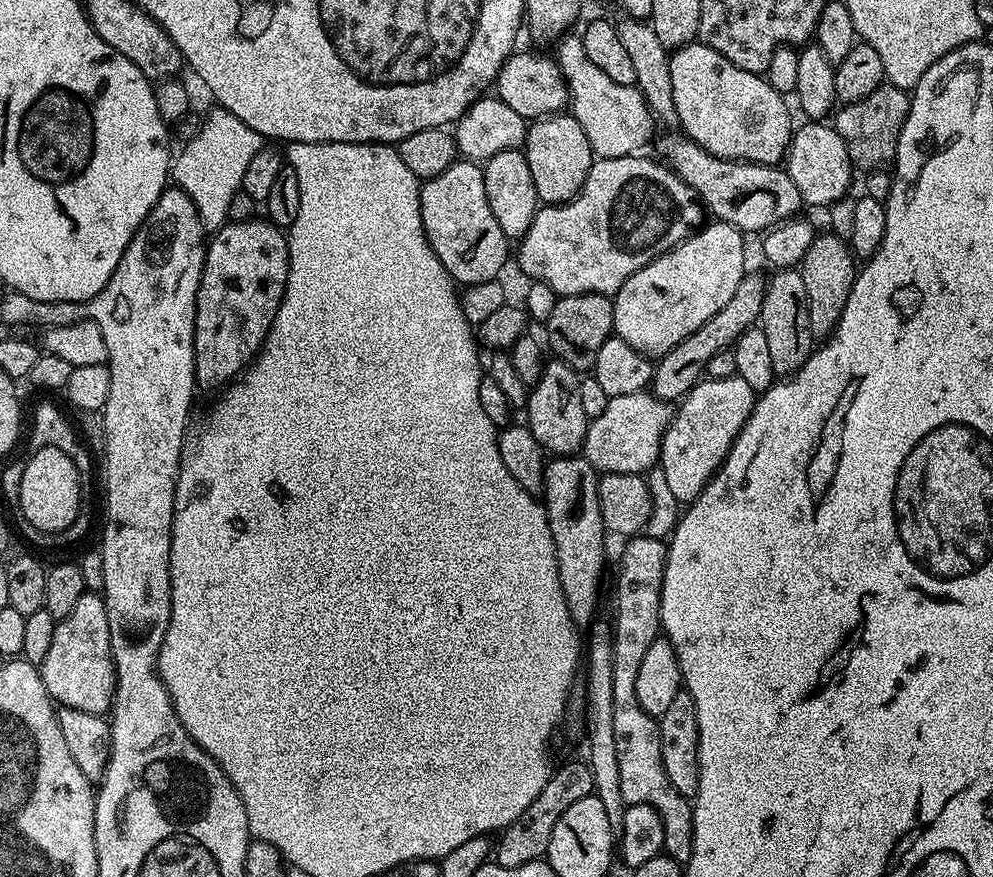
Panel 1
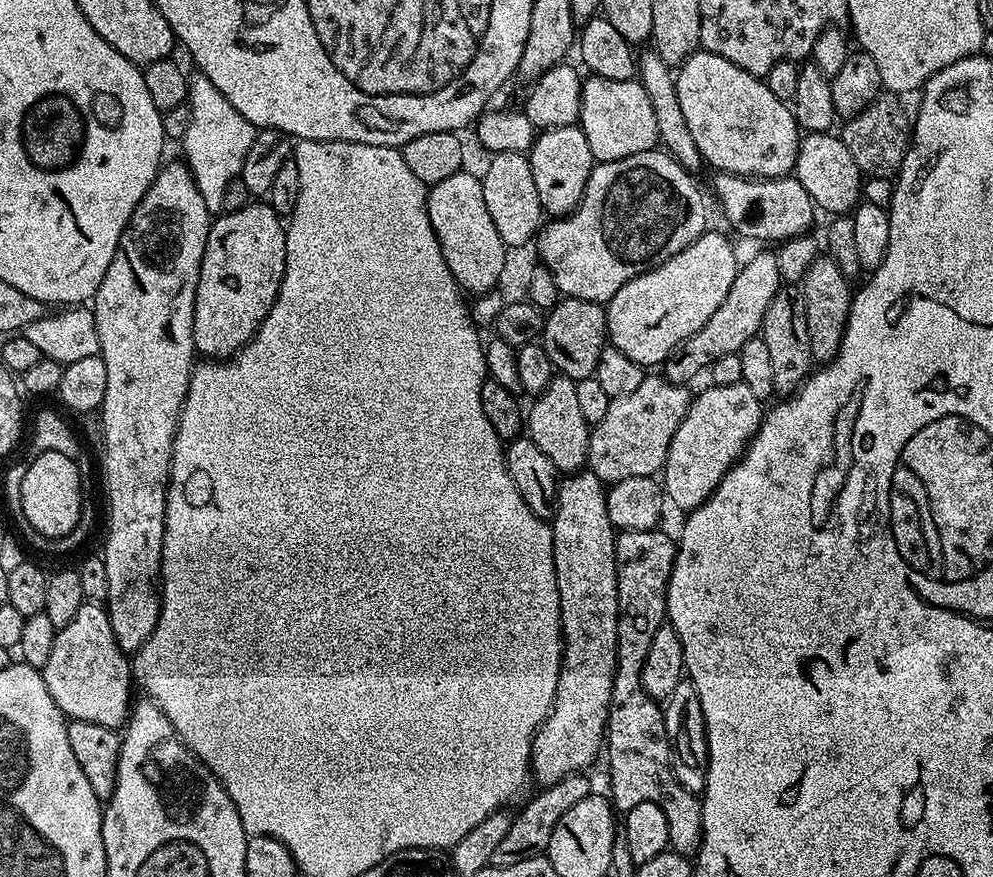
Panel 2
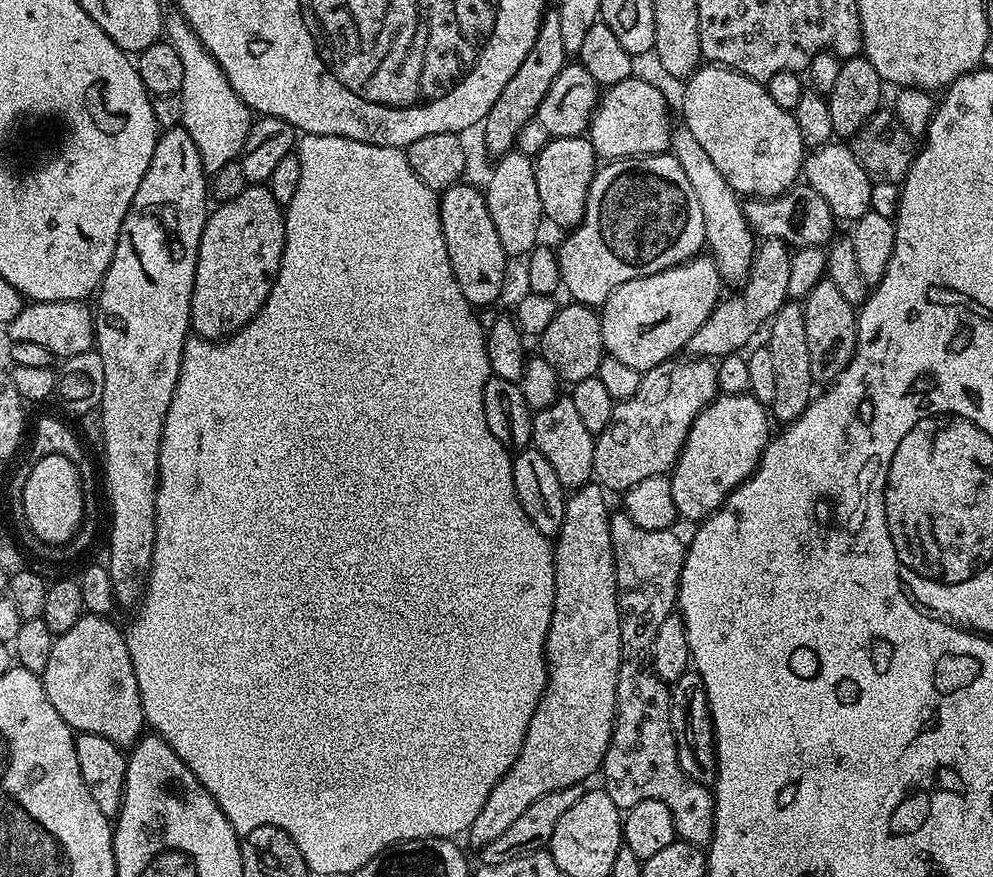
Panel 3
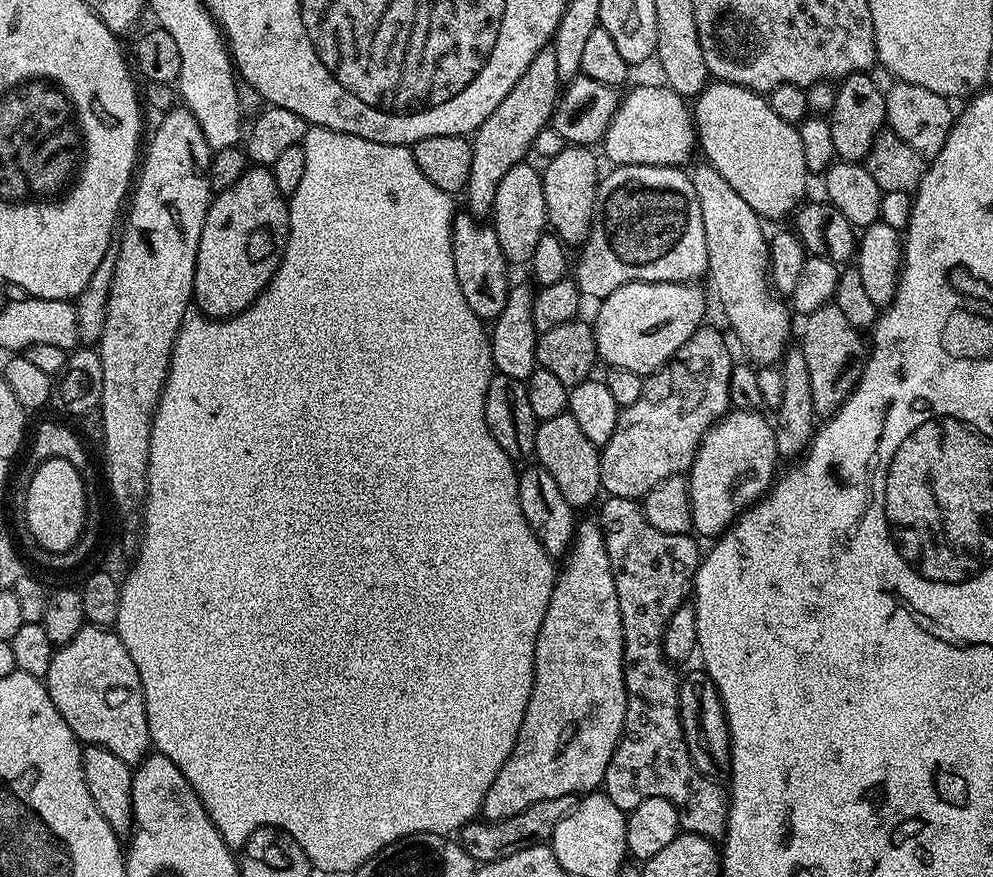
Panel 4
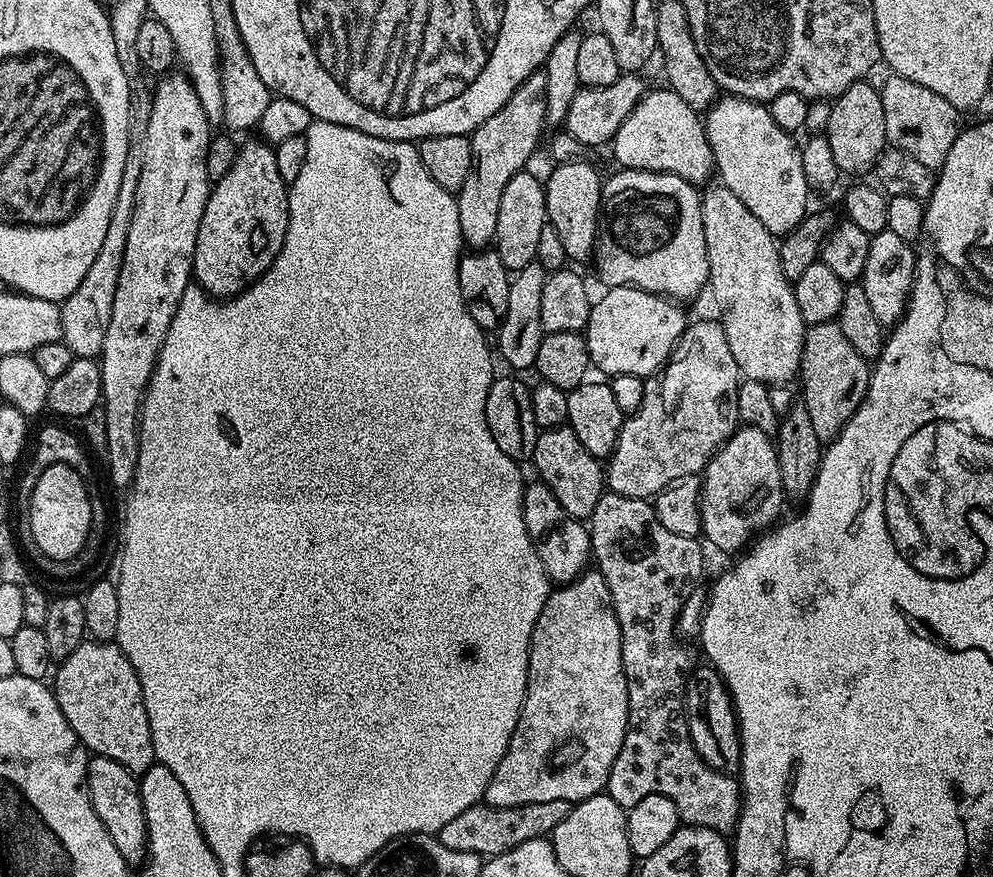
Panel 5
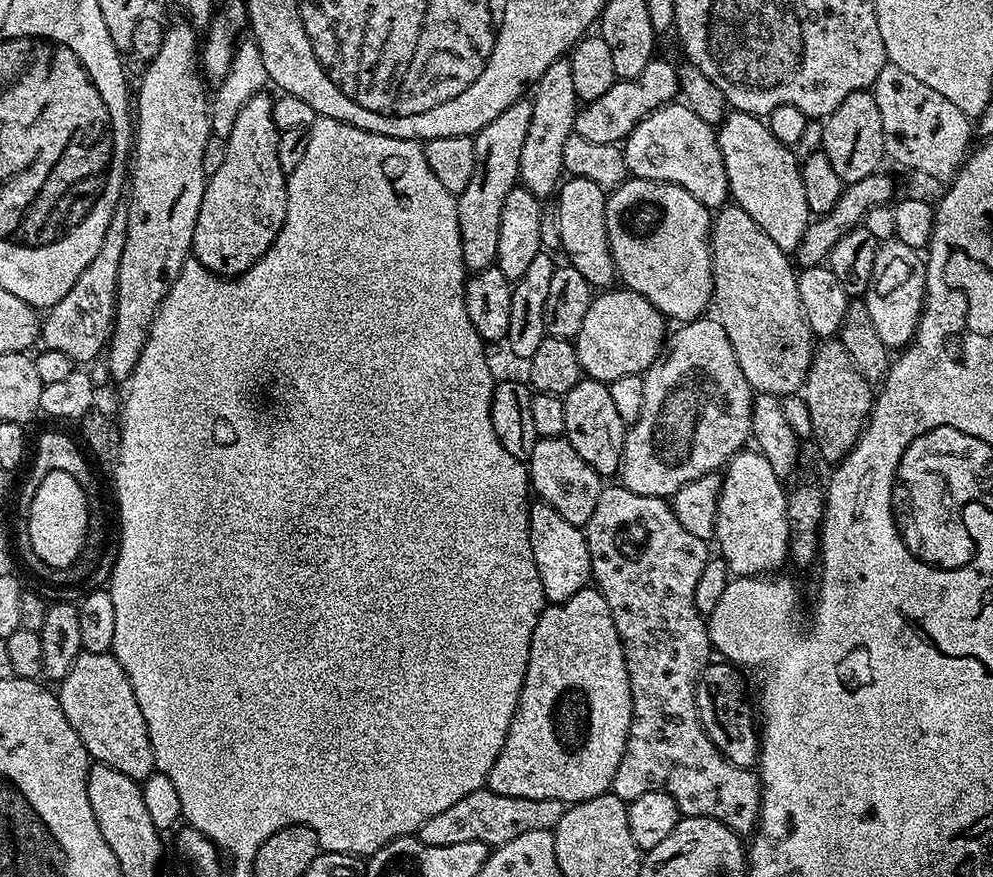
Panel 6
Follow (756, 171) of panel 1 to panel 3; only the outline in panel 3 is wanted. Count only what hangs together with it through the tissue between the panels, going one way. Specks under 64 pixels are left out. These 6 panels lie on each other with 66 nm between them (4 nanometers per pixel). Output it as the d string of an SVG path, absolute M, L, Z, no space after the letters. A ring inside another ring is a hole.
M793 186L780 196L771 196L769 200L749 199L744 204L744 217L757 237L780 240L793 249L824 248L831 245L837 235L838 221L835 214L830 206L826 206L822 194L807 186Z

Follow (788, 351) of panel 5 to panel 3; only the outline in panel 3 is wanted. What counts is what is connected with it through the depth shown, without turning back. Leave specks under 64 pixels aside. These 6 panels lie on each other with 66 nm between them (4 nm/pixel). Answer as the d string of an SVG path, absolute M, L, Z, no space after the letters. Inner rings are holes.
M683 126L673 127L671 155L676 157L678 166L686 173L690 186L698 197L698 206L702 206L704 219L704 243L707 251L714 257L721 281L728 280L735 286L743 285L748 279L748 272L752 269L753 257L758 247L757 237L748 227L744 217L744 204L741 197L732 191L730 182L722 178L718 166L706 155L706 149L690 134L690 130Z

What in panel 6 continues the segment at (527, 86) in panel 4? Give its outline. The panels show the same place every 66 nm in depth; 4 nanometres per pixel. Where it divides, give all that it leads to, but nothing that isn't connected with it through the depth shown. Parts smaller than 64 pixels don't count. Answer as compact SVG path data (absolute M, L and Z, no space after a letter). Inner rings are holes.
M522 98L506 106L506 110L502 110L494 122L482 126L482 130L474 137L474 174L466 190L456 197L462 258L469 273L481 272L496 263L502 206L506 202L506 194L517 187L520 179L522 145L526 142L526 130L530 130L531 113L531 99Z

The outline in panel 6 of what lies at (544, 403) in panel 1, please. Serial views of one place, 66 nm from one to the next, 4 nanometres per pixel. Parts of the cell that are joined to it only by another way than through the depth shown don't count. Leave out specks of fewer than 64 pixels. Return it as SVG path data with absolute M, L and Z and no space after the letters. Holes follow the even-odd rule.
M564 436L558 438L537 439L534 454L526 462L528 482L533 493L536 492L543 503L554 506L566 522L587 525L590 514L594 514L594 506L598 506L598 498L602 487L602 477L590 465L582 462L578 450L570 446Z

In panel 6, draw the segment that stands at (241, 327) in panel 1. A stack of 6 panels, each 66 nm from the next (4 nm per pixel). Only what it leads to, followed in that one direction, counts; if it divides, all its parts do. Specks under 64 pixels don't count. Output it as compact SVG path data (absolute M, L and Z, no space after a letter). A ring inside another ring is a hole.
M260 91L242 106L227 138L226 159L217 173L207 177L202 206L198 206L192 252L196 260L217 276L231 278L250 270L250 266L254 266L254 262L261 260L266 250L272 248L272 243L278 238L278 230L282 230L286 222L289 177L282 170L282 166L278 166L278 138L281 131L274 122L273 97L267 94L267 91Z

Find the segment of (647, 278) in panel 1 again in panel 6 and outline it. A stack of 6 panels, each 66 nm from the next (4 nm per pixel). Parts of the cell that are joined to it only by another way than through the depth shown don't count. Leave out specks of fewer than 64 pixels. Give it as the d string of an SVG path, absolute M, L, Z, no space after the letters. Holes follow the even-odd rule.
M604 290L593 295L582 330L574 337L580 371L587 379L611 382L647 372L666 344L666 317L646 298L627 290Z

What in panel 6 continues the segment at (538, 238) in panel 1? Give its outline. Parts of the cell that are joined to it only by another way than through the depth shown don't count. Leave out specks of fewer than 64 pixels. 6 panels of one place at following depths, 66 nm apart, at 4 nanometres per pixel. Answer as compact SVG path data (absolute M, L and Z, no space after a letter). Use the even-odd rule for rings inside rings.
M628 178L623 184L618 185L612 191L607 193L604 202L604 221L606 222L606 234L608 235L608 245L610 246L610 254L612 261L616 267L616 274L621 284L629 292L637 292L642 298L650 301L660 313L669 321L687 322L690 320L701 319L705 315L704 312L709 311L710 305L714 300L714 289L712 287L712 221L709 209L705 208L702 202L698 202L698 198L694 198L694 194L686 194L686 190L682 190L682 186L674 186L667 184L661 180L638 180Z

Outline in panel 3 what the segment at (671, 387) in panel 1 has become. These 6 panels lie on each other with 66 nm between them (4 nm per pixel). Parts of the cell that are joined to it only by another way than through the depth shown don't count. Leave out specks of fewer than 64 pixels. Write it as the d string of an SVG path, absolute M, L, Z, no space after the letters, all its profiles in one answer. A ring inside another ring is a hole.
M771 238L761 239L753 257L752 269L748 272L748 279L737 291L741 292L730 300L721 299L710 314L710 318L702 322L698 334L690 338L686 349L687 355L692 358L723 358L735 356L741 350L747 349L753 343L751 340L755 338L756 331L760 327L763 329L779 308L789 303L791 262L792 252L789 245Z

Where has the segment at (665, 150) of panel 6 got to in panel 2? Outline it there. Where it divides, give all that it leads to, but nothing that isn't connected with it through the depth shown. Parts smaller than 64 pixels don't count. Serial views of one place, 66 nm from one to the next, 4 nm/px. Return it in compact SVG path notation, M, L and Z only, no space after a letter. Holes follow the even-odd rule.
M589 75L583 86L578 127L590 142L593 161L621 160L657 147L656 111L639 79L611 80Z

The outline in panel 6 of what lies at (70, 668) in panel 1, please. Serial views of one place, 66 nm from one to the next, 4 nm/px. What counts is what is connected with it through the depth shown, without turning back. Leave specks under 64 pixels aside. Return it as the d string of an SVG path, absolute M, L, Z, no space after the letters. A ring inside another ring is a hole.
M81 651L70 674L66 674L66 678L59 681L58 695L62 714L66 714L66 722L74 726L78 738L82 738L82 746L86 746L89 757L95 763L114 766L114 770L122 770L126 778L141 782L153 775L156 763L154 750L150 746L150 734L146 730L146 718L142 718L142 710L138 710L138 698L134 698L134 690L130 686L130 678L126 678L126 670L122 670L122 666L111 652L94 654Z

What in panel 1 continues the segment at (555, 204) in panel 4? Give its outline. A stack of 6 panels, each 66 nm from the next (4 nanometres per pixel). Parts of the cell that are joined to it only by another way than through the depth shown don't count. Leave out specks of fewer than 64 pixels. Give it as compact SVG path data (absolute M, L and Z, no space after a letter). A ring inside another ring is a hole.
M557 114L531 121L527 125L522 151L534 178L534 190L538 190L538 198L544 206L567 204L573 200L582 190L594 159L586 130L582 130L582 126L578 126L570 114Z

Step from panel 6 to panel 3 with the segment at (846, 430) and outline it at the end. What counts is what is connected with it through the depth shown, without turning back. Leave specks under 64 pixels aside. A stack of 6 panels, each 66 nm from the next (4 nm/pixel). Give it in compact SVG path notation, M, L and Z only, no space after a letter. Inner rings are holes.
M823 279L802 301L806 322L806 347L810 349L813 381L831 382L840 376L856 353L857 309L838 291L830 279Z

